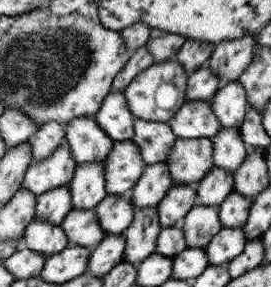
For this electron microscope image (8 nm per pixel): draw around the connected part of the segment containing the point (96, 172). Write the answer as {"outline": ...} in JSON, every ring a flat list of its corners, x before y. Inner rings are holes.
{"outline":[[103,161,77,165,67,185,72,209,82,211,92,208,106,196]]}

